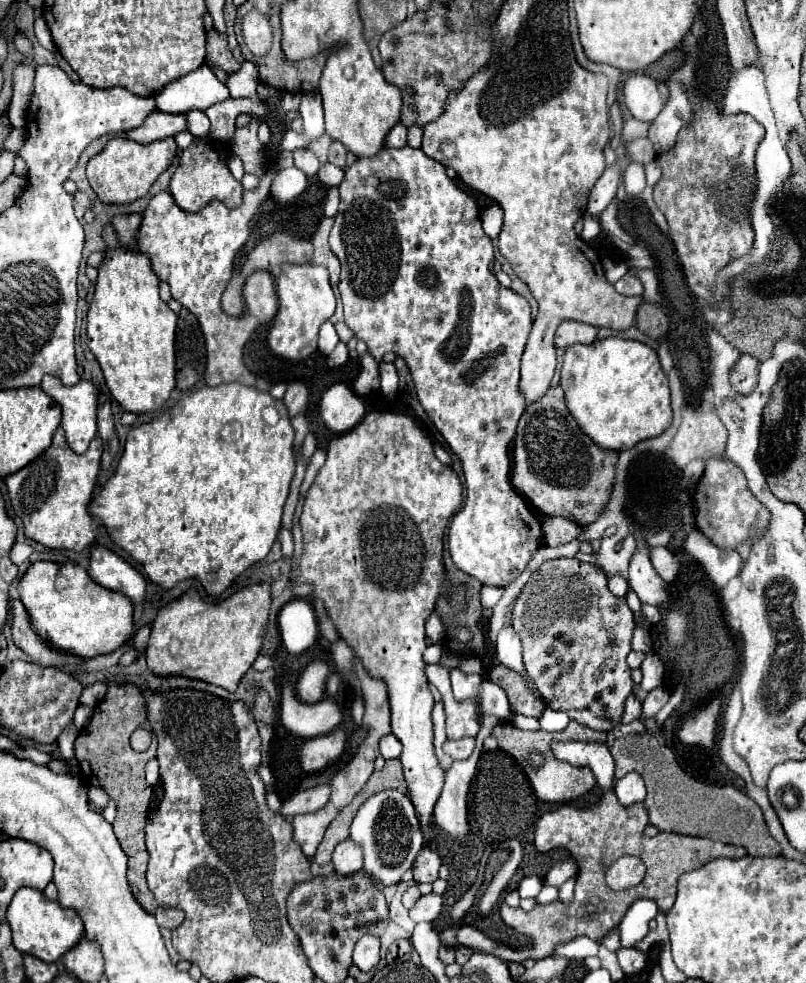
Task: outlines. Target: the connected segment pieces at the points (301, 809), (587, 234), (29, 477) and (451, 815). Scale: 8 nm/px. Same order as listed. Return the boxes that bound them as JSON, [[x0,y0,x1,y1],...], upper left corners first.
[[281,784,331,818],[581,214,601,242],[5,428,103,552],[435,716,499,840]]

